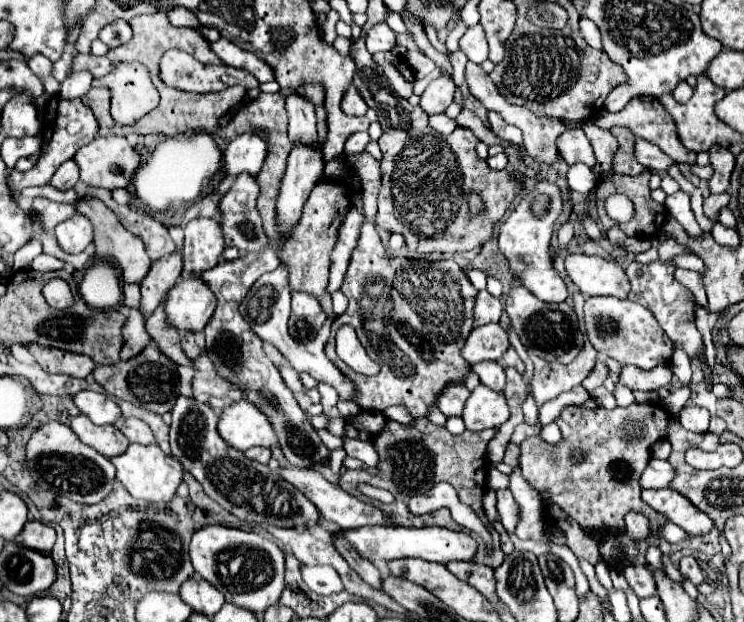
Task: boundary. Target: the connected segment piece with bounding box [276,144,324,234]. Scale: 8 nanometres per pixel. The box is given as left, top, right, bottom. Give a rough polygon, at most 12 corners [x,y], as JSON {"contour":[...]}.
{"contour":[[294,144],[278,196],[288,232],[324,174],[322,148]]}

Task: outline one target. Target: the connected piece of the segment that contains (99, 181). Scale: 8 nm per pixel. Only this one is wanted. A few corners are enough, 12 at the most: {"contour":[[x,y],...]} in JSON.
{"contour":[[96,136],[76,152],[84,184],[126,188],[140,154],[124,136]]}

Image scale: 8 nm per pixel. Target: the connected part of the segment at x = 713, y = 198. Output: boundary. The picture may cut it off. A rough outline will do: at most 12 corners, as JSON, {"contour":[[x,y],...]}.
{"contour":[[710,194],[704,200],[704,214],[716,220],[720,208],[728,206],[728,194]]}

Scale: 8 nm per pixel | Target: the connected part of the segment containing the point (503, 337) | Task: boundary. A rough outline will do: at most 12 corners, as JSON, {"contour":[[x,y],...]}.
{"contour":[[500,324],[470,332],[462,348],[468,364],[500,360],[510,342]]}

